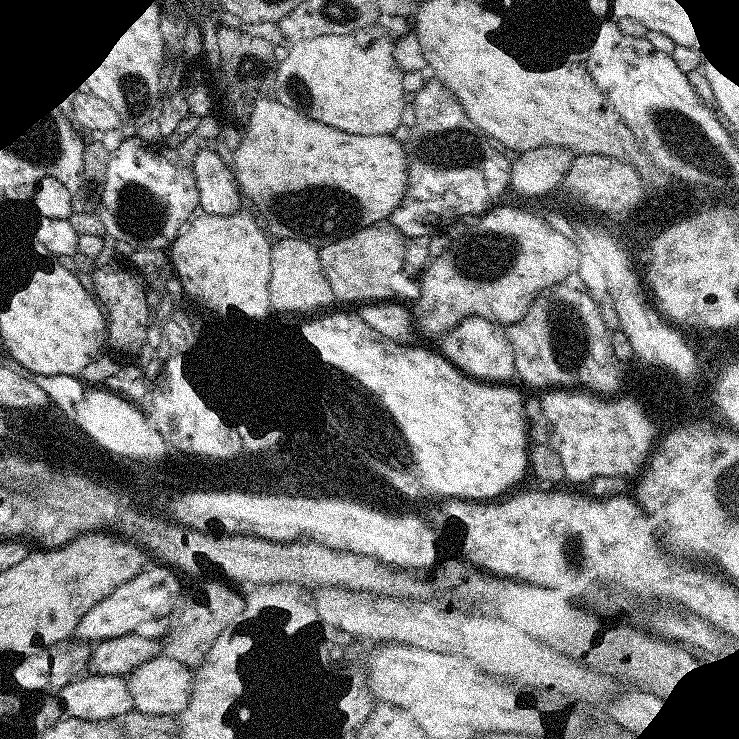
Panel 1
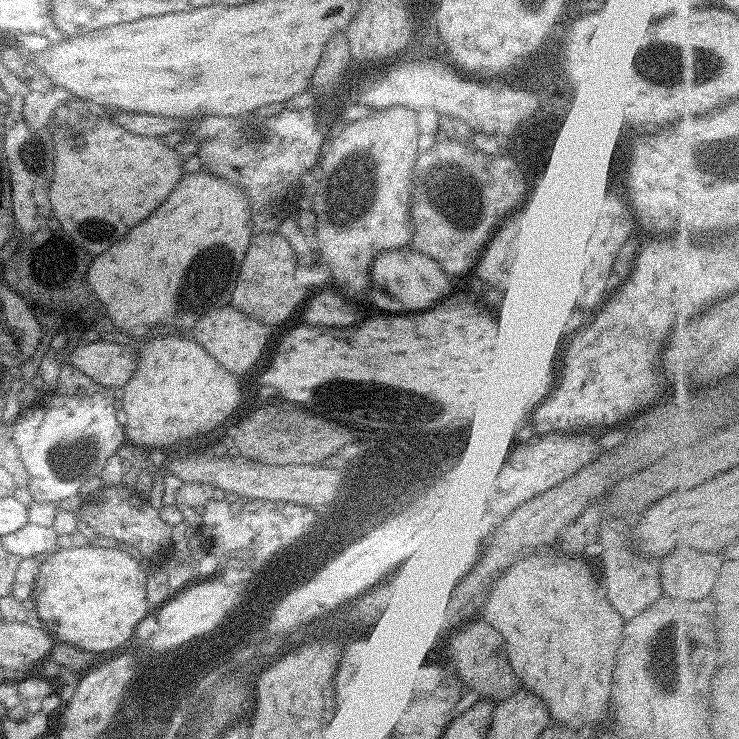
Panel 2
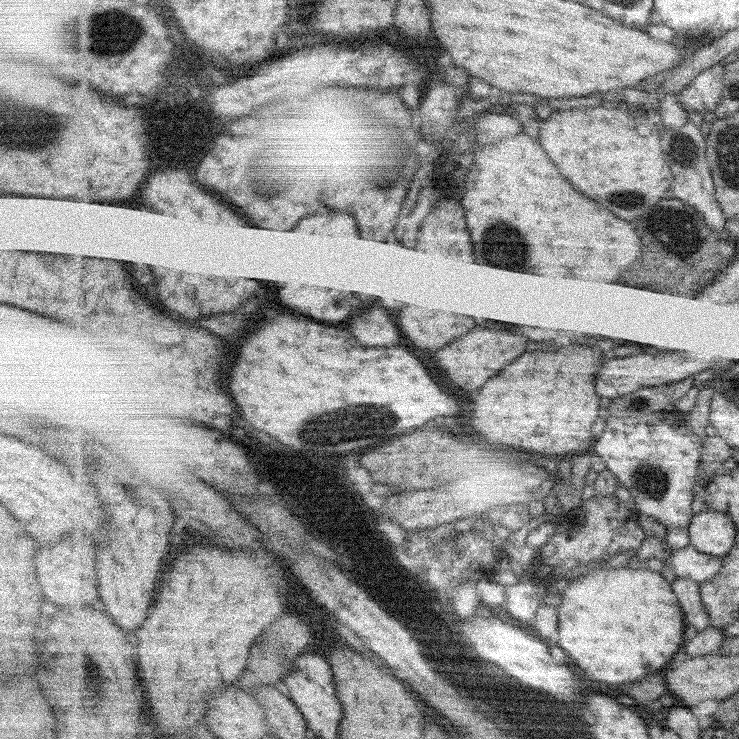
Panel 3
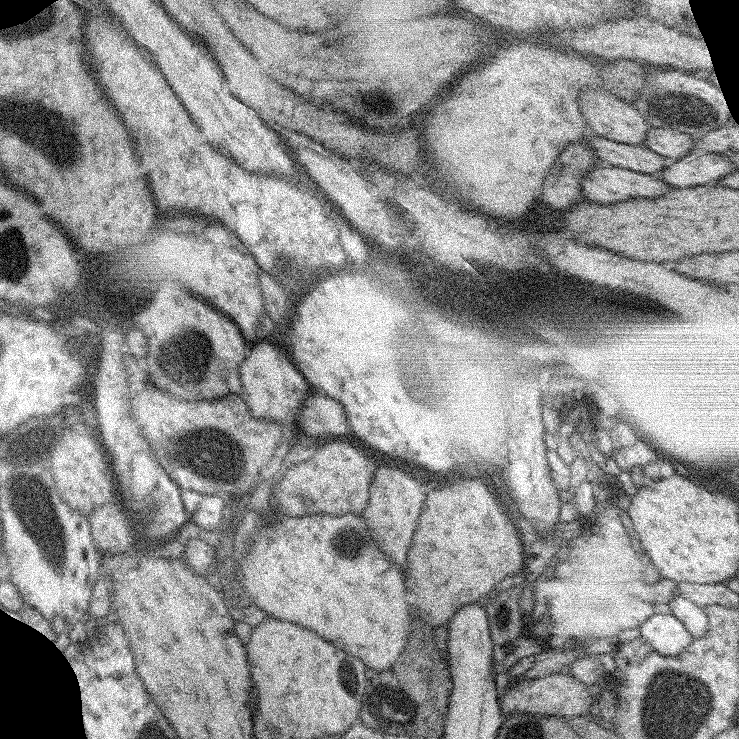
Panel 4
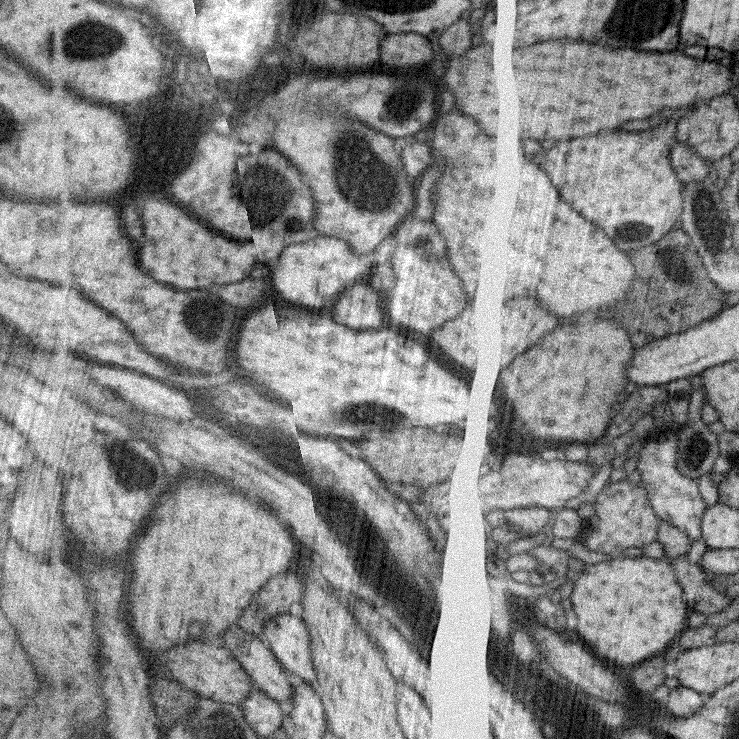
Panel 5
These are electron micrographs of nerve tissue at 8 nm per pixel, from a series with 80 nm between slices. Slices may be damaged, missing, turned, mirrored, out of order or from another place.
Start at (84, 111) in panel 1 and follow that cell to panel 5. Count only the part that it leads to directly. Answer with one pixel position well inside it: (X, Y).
(728, 387)

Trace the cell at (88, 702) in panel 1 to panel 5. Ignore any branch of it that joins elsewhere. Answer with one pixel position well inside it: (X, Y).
(261, 714)

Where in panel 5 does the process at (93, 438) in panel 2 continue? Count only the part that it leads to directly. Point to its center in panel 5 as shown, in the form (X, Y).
(674, 498)

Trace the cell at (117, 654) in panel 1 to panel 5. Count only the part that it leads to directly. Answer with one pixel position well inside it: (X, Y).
(266, 675)

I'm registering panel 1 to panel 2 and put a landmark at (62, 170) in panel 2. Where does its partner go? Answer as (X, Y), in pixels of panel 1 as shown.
(332, 41)

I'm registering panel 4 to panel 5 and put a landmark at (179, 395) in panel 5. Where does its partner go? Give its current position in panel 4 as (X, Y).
(350, 214)

